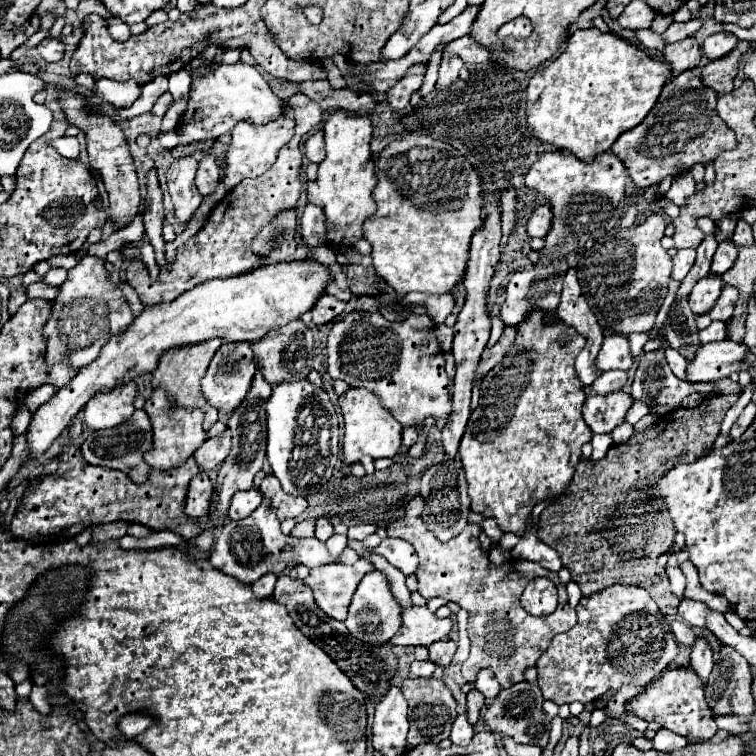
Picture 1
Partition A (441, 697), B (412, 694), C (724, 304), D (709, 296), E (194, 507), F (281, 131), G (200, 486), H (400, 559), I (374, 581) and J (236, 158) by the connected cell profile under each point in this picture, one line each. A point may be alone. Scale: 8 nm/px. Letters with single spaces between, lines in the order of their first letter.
A B
C
D
E G
F J
H
I

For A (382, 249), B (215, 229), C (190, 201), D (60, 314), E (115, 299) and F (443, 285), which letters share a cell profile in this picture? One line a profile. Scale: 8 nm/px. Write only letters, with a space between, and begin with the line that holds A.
A F
B
C
D E

